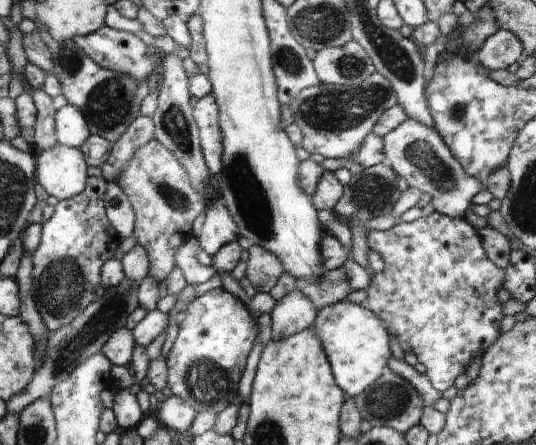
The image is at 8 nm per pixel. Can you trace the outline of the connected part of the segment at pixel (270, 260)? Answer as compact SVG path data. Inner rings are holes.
M254 245L248 251L250 259L247 261L246 278L257 292L269 293L285 271L281 263L267 250Z

